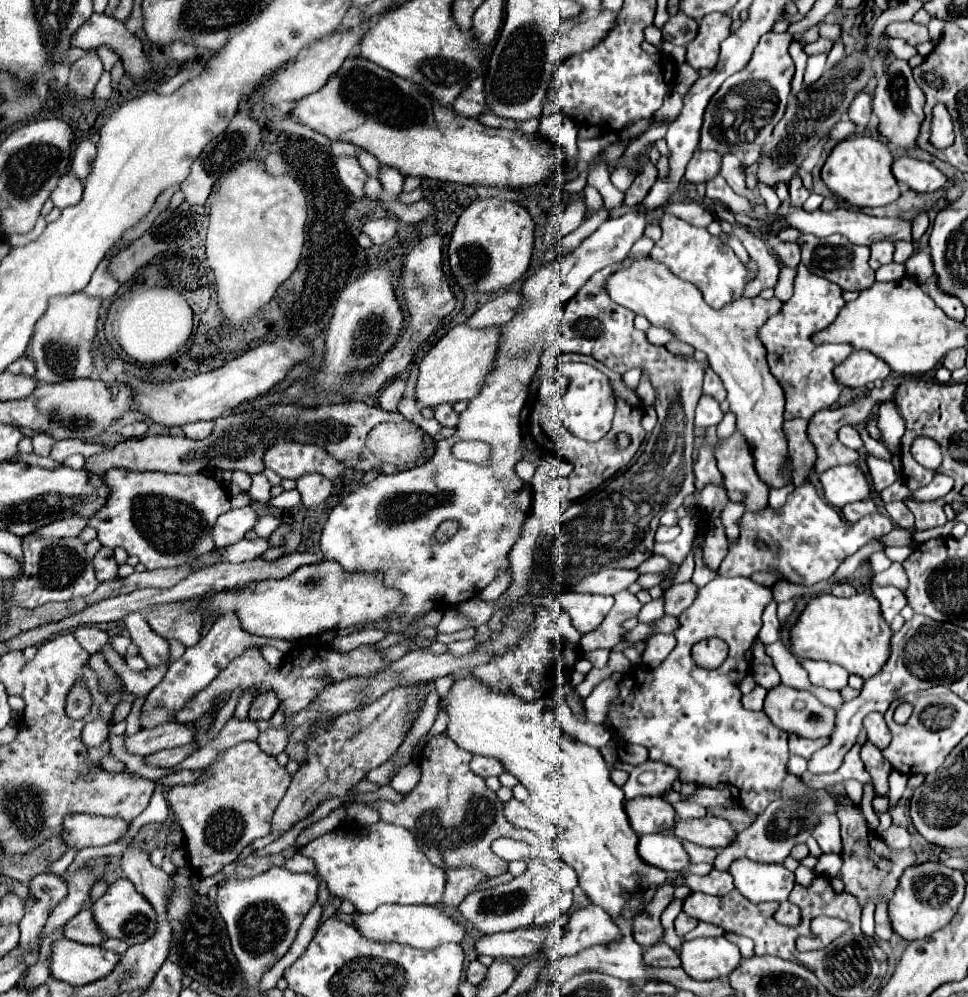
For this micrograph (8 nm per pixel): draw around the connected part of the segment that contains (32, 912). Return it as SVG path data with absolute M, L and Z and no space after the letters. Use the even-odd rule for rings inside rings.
M39 874L29 882L29 900L25 906L25 916L19 922L21 946L29 946L37 940L47 916L65 894L67 894L67 886L61 876Z

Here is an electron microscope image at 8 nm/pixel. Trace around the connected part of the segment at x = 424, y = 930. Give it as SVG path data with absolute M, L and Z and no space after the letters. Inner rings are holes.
M419 904L419 906L381 906L371 914L353 914L353 928L359 928L359 932L365 938L371 938L375 942L385 942L385 944L405 944L405 946L413 946L413 948L435 948L443 942L461 942L465 936L465 930L453 922L441 908L437 906L427 906L427 904Z

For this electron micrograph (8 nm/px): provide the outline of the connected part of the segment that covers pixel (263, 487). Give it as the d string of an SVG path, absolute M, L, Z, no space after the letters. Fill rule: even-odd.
M255 474L255 476L253 476L253 484L251 484L251 488L249 488L251 498L265 504L265 502L269 502L269 498L271 498L269 490L271 490L269 480L267 480L263 474Z

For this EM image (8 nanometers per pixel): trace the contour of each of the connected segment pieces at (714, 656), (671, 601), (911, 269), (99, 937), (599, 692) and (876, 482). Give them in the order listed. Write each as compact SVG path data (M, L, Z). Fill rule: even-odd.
M711 638L711 640L701 640L693 646L691 650L691 656L695 660L695 664L699 668L715 669L719 668L723 664L723 660L727 658L727 644L719 638ZM697 654L705 654L703 656L703 662L697 660Z
M693 582L671 586L665 594L665 614L679 616L685 608L689 608L689 604L693 604L693 600L697 598L697 592L699 588Z
M923 248L915 256L911 256L905 268L907 268L907 276L913 276L917 284L927 284L933 278L933 264L929 256L929 248Z
M81 910L77 916L73 916L73 920L69 920L69 924L63 926L63 934L65 938L73 940L73 942L81 942L81 944L101 944L105 940L105 936L97 930L91 910Z
M611 680L601 682L589 698L585 698L585 710L587 710L587 720L591 724L605 724L605 716L609 712L609 704L617 698L619 688L615 688L615 684Z
M865 454L865 460L867 460L867 466L869 466L869 476L871 476L871 484L873 484L873 490L879 494L881 490L885 490L887 486L891 486L899 476L895 474L893 466L889 460L885 458L877 458L873 454Z

